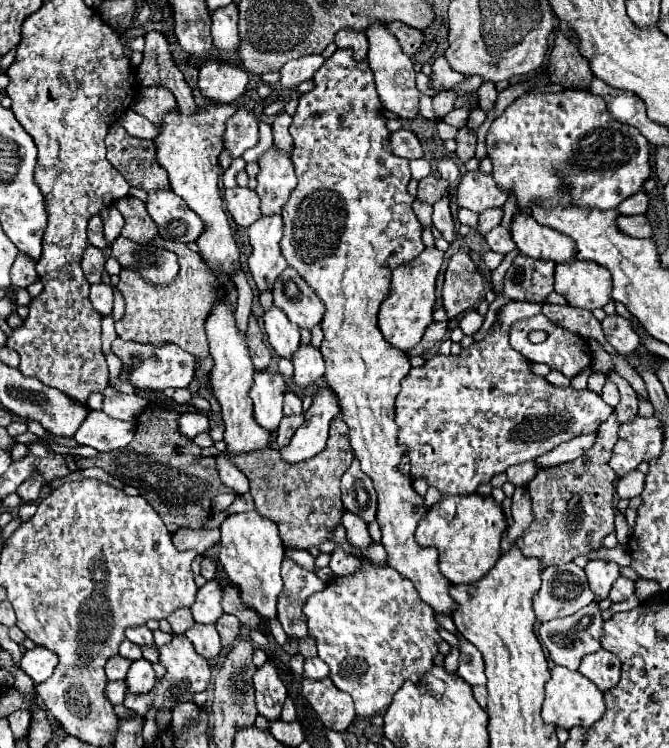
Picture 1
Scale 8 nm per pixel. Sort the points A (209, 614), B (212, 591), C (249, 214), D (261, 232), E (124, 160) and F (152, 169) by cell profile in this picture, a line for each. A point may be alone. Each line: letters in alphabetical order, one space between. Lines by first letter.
A B
C
D
E F

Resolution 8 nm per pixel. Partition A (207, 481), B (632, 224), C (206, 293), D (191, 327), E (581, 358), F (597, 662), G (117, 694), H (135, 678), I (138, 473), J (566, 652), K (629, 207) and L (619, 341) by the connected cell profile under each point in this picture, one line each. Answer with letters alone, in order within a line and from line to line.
A I
B
C D
E
F
G
H
J
K
L

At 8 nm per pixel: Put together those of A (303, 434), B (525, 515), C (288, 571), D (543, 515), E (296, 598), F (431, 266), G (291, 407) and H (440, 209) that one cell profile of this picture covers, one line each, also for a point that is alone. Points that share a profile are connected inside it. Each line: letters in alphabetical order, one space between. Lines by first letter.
A
B
C E
D
F
G
H

